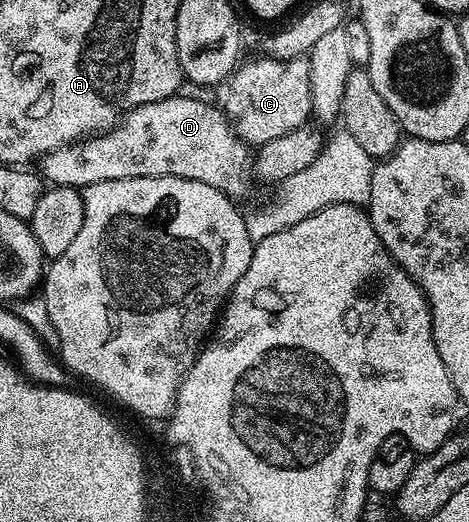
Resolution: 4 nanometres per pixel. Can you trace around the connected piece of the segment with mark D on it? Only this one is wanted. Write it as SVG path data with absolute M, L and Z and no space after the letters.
M177 94L138 106L133 112L126 113L120 123L109 132L99 136L90 136L87 140L78 140L53 152L47 152L38 161L38 172L49 185L61 184L67 188L83 190L94 182L107 180L125 180L126 178L190 178L194 182L206 182L222 194L237 202L252 188L254 181L254 152L246 141L232 128L228 113L223 107L207 104L204 100L195 100L192 96Z

